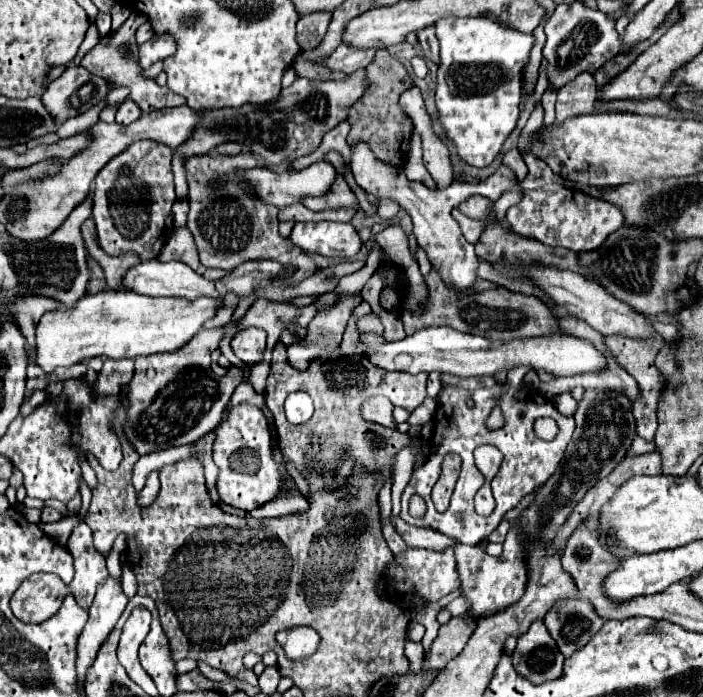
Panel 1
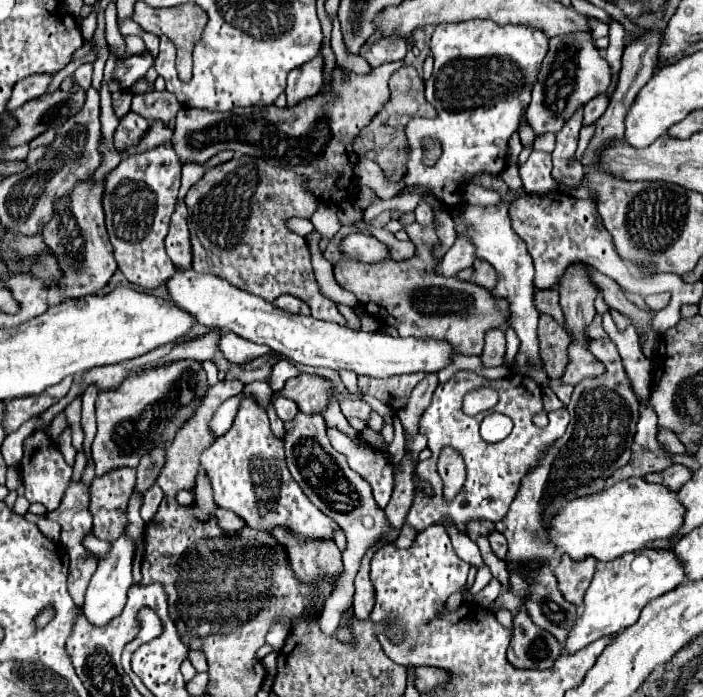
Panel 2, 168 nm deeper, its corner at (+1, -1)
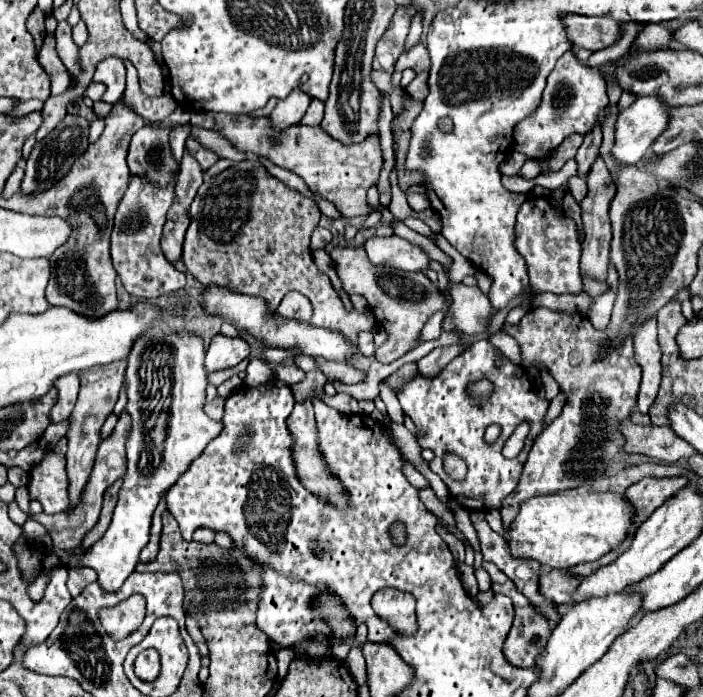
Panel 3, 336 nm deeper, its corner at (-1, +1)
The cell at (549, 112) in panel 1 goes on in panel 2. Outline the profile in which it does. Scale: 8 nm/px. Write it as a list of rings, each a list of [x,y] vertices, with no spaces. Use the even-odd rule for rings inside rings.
[[[542,134],[534,140],[534,150],[552,152],[554,150],[554,134]]]

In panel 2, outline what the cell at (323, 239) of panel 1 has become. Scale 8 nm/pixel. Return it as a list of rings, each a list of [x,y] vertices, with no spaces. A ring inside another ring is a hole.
[[[354,232],[342,238],[342,252],[350,258],[356,258],[360,262],[370,262],[370,264],[390,258],[390,248],[384,242],[362,232]]]

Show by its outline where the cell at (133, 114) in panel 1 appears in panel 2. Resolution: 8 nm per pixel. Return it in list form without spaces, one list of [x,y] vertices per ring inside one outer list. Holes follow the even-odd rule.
[[[128,112],[124,118],[120,118],[120,124],[116,128],[116,136],[114,136],[116,150],[120,154],[124,154],[128,148],[138,146],[138,142],[148,132],[148,128],[150,128],[150,124],[142,116]]]

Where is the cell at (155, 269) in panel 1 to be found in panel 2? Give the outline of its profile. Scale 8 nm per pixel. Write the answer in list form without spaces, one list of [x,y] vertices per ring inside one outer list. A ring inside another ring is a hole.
[[[192,270],[176,272],[166,284],[172,300],[190,312],[204,326],[220,326],[250,342],[266,344],[272,352],[286,356],[304,366],[350,370],[370,378],[390,378],[410,372],[438,372],[448,364],[454,348],[448,342],[418,340],[418,338],[392,338],[382,332],[356,332],[348,326],[316,320],[312,316],[290,314],[260,296],[232,286],[214,274],[198,274]]]

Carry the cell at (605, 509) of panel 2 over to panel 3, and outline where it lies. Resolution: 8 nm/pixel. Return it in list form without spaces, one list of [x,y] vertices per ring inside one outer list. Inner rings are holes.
[[[616,492],[536,496],[520,504],[520,514],[512,522],[508,542],[516,558],[534,558],[544,566],[570,570],[576,564],[598,560],[618,548],[628,538],[634,516],[634,504]]]

